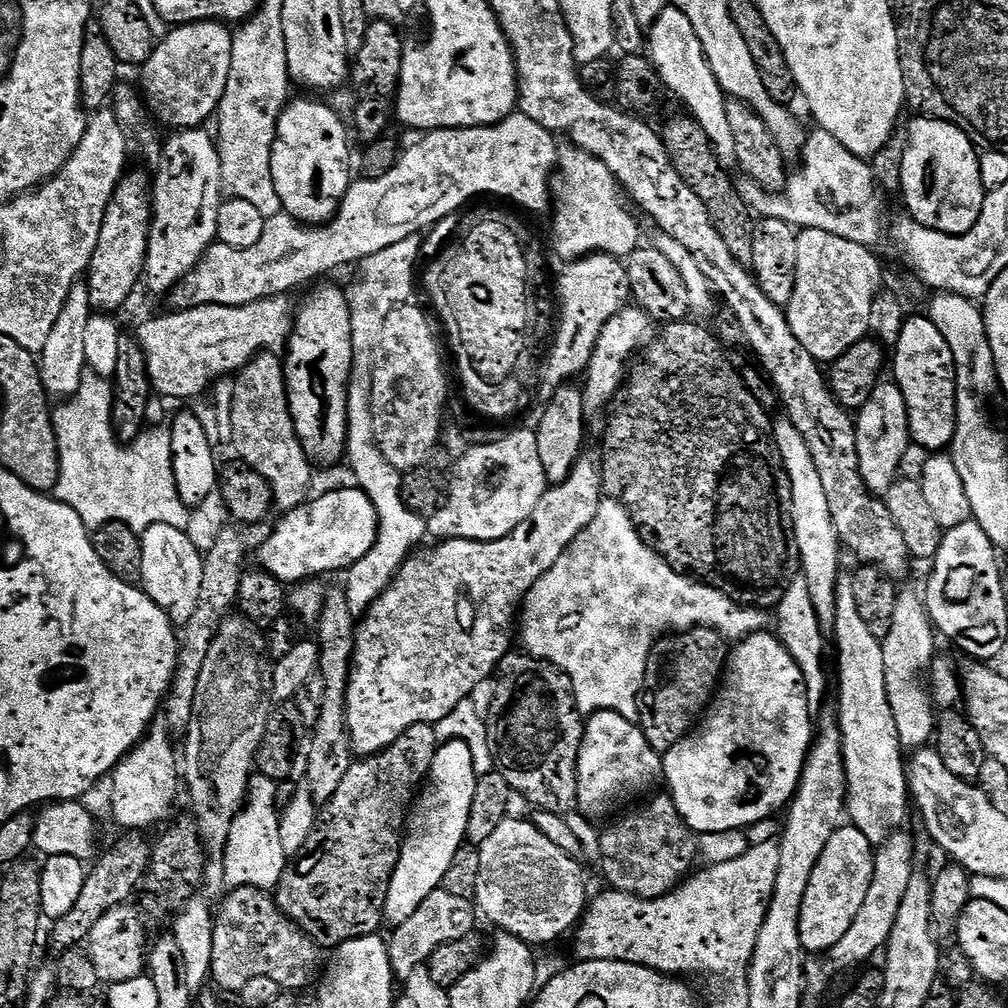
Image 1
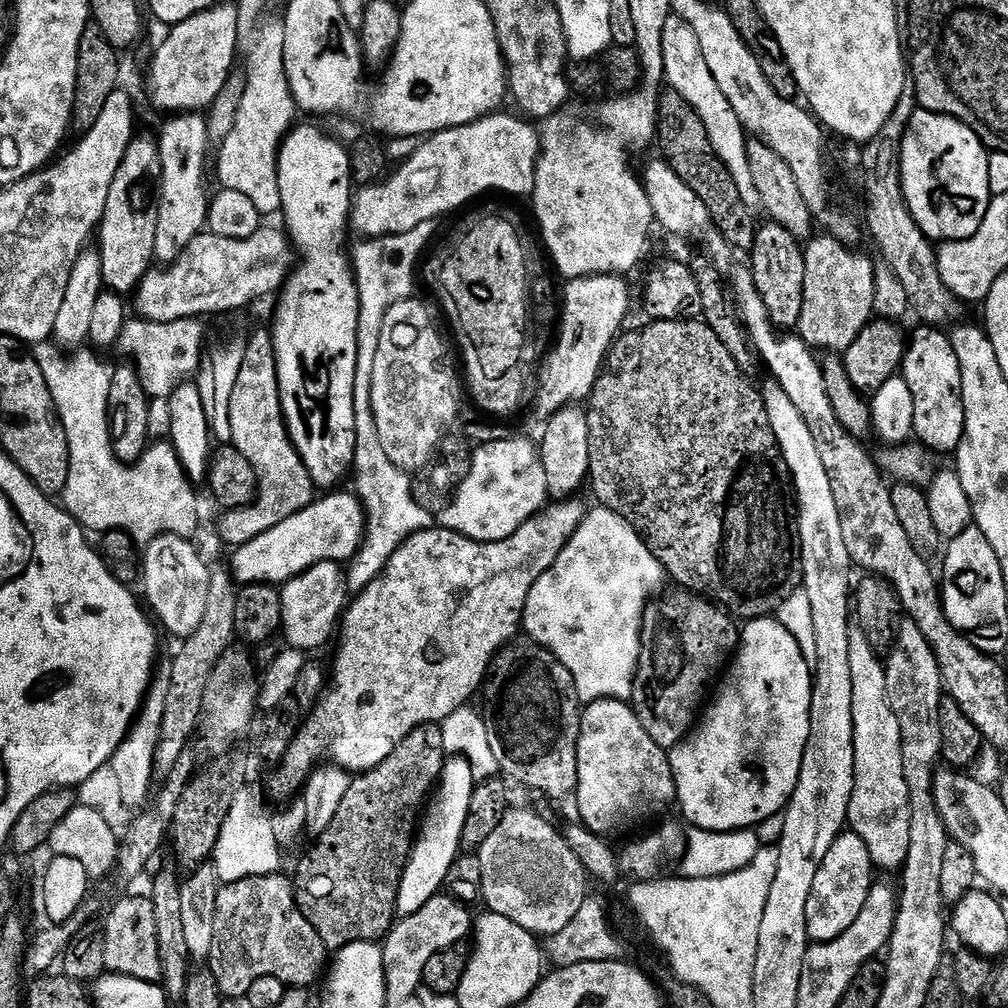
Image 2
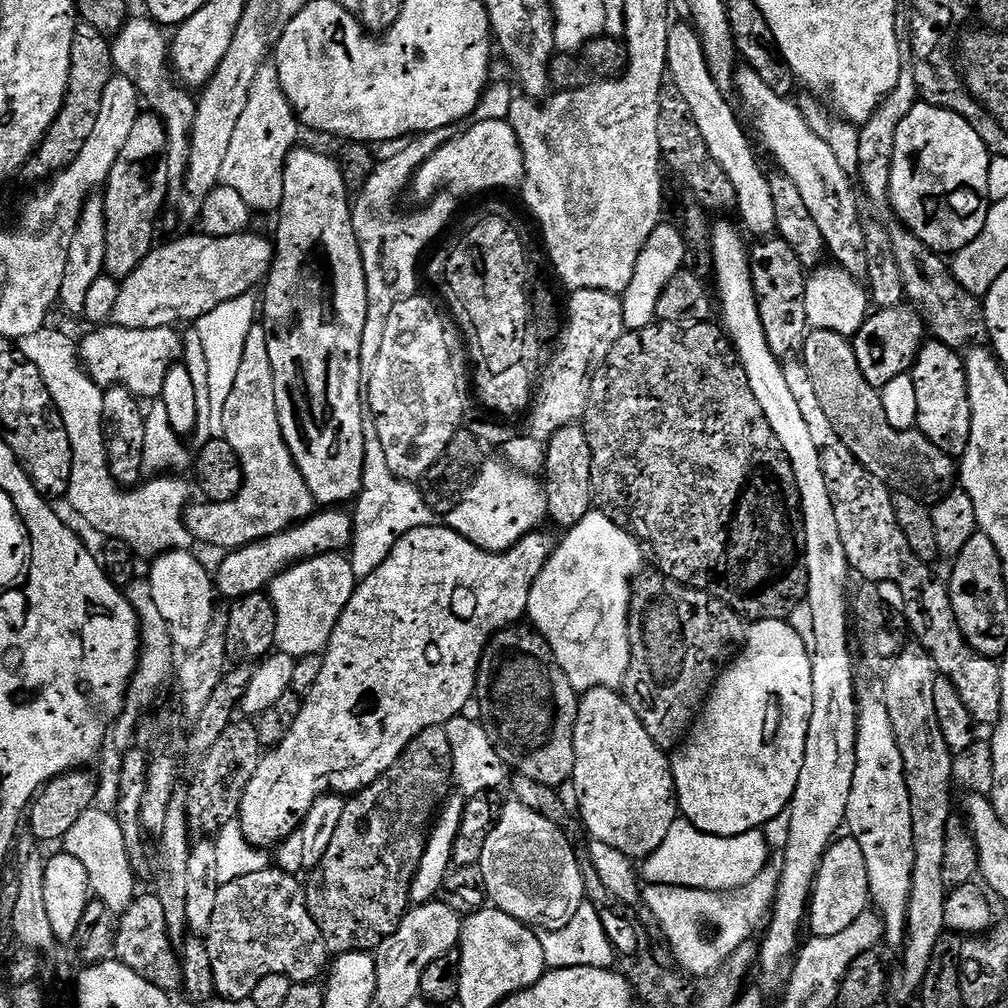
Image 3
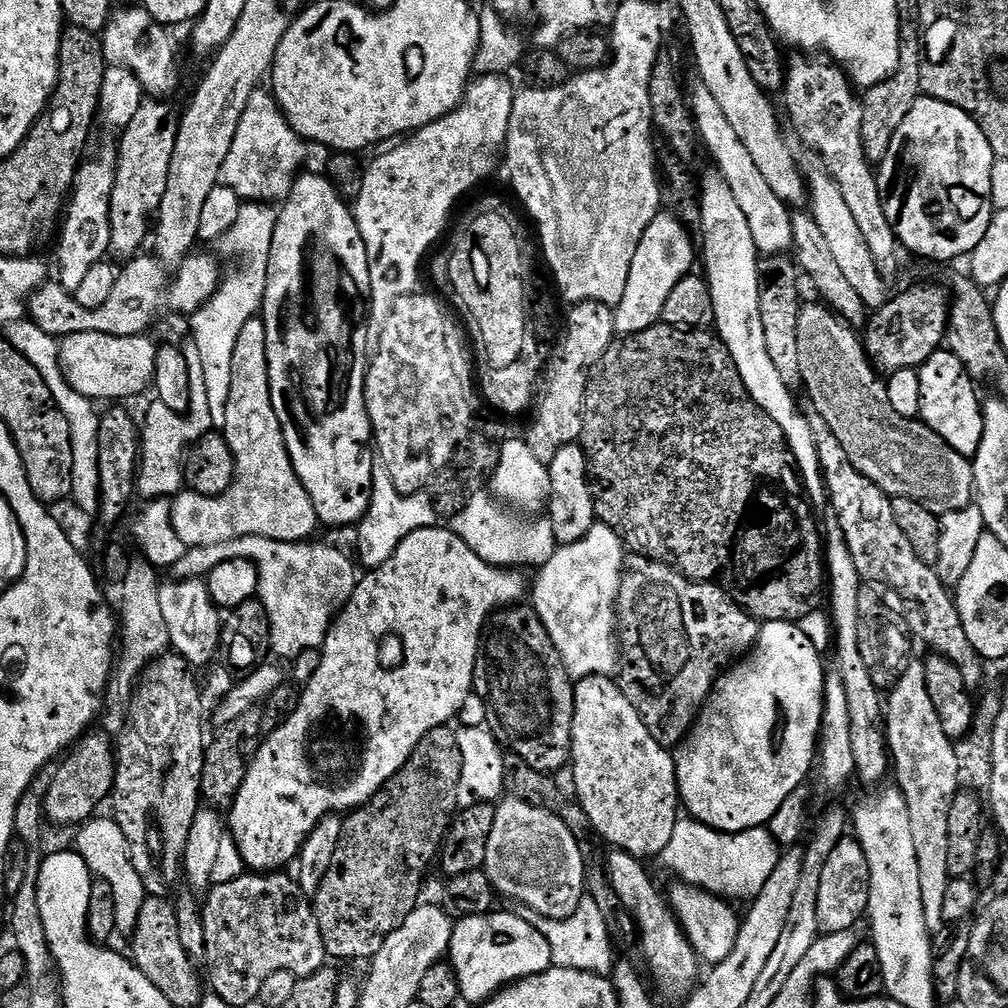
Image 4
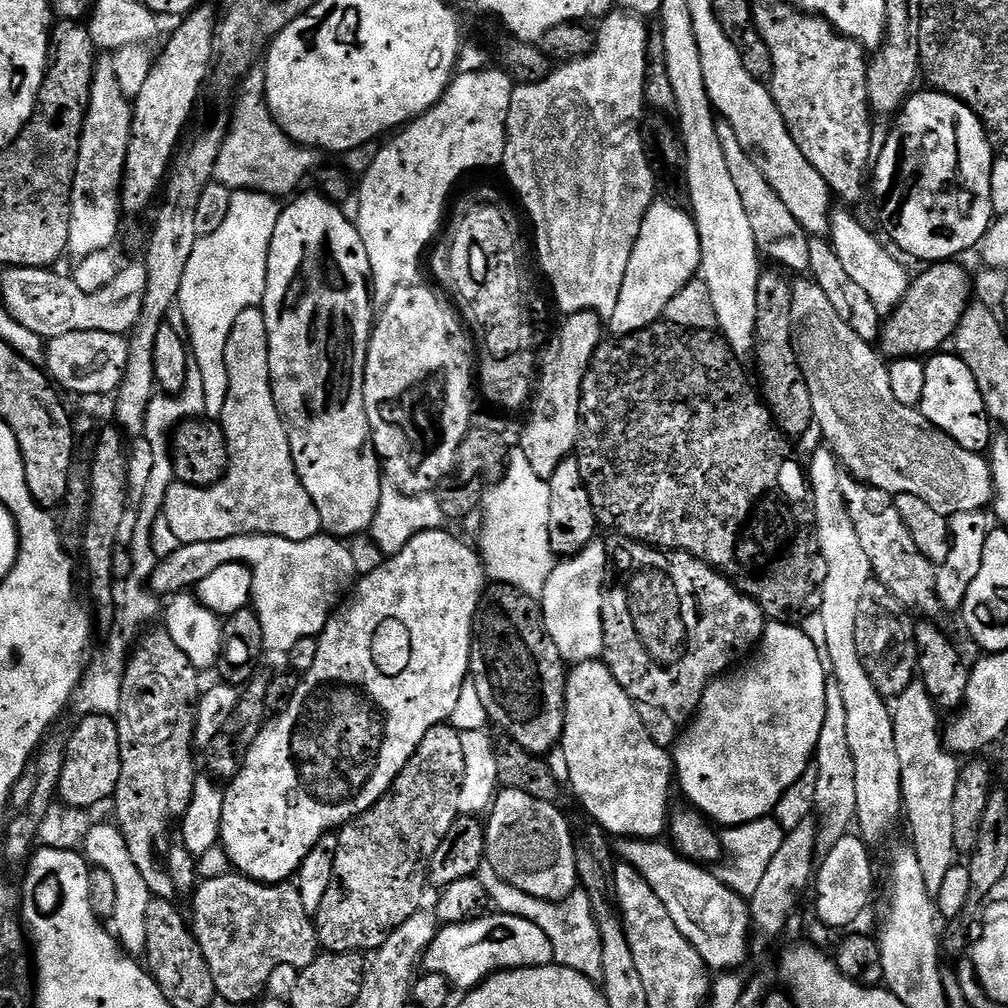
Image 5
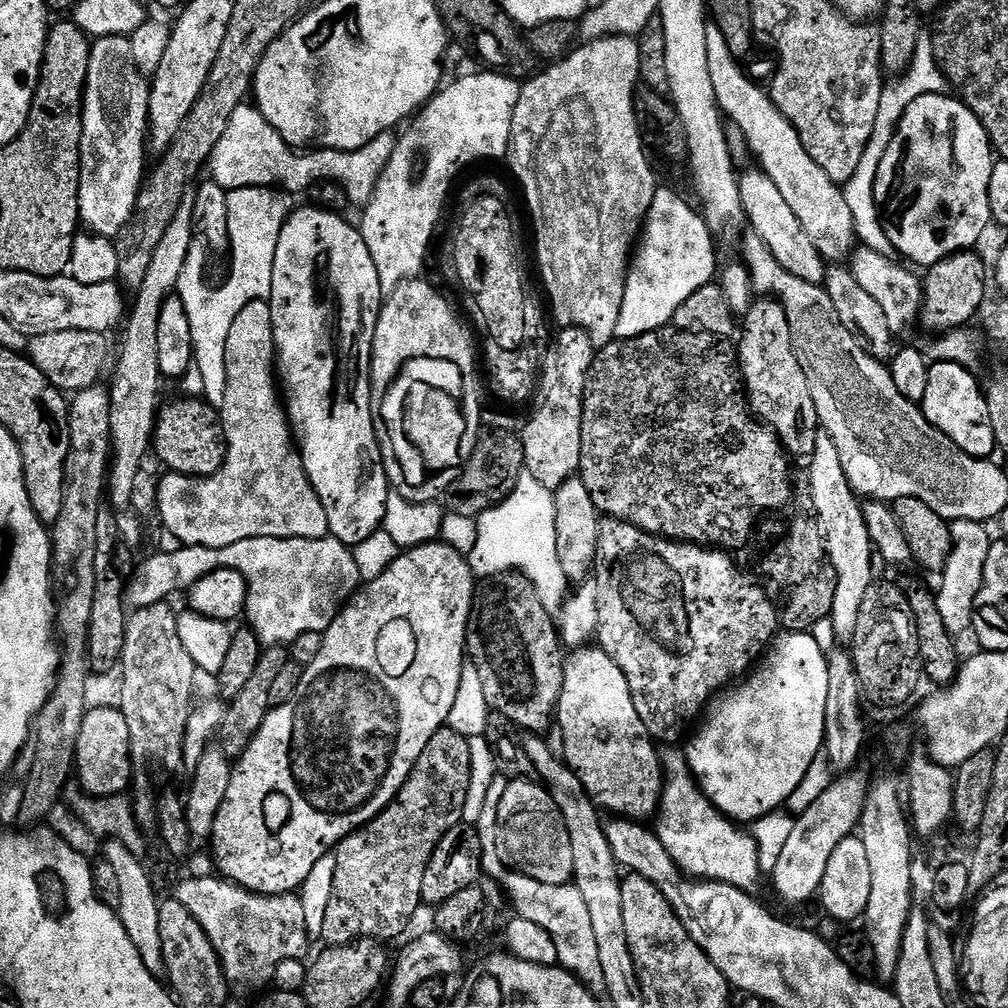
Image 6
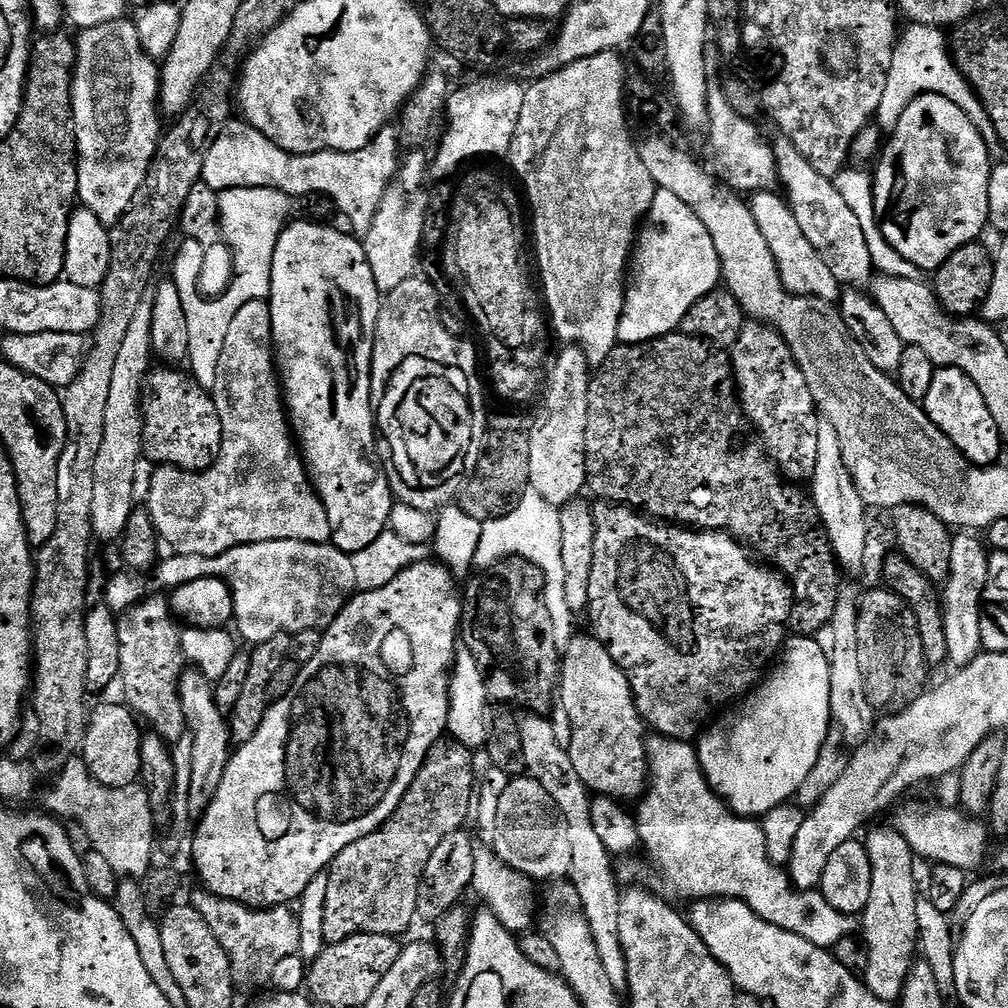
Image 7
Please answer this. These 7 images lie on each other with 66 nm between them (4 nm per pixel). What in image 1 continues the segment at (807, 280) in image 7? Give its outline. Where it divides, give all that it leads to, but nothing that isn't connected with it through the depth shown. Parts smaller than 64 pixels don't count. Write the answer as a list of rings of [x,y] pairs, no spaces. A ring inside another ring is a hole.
[[[669,6],[658,14],[646,32],[646,52],[656,73],[660,75],[660,83],[668,88],[685,104],[687,111],[706,130],[706,138],[710,138],[712,148],[720,163],[728,166],[735,161],[734,134],[730,131],[730,118],[726,118],[724,91],[718,86],[714,74],[710,70],[710,62],[706,62],[706,54],[702,50],[702,42],[698,42],[698,34],[694,34],[694,26],[690,26],[690,18],[682,14],[682,10]]]

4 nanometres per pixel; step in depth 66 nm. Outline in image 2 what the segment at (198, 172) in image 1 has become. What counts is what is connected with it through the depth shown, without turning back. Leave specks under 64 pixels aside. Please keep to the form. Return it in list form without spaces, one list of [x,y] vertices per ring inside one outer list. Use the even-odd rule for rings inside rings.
[[[176,114],[164,124],[164,129],[158,135],[160,157],[162,158],[162,178],[160,179],[160,205],[158,206],[158,234],[154,238],[156,260],[161,265],[167,266],[179,260],[181,254],[194,242],[196,236],[205,231],[208,223],[208,172],[210,176],[210,160],[208,164],[208,122],[200,114]]]

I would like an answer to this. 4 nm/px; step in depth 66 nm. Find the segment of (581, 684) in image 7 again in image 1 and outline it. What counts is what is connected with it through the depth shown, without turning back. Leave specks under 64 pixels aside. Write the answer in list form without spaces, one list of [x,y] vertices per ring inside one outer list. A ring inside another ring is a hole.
[[[593,712],[587,717],[576,771],[579,811],[584,811],[588,816],[611,817],[633,802],[655,793],[663,780],[664,757],[654,750],[654,746],[650,746],[637,721],[622,718],[622,714],[617,712]]]

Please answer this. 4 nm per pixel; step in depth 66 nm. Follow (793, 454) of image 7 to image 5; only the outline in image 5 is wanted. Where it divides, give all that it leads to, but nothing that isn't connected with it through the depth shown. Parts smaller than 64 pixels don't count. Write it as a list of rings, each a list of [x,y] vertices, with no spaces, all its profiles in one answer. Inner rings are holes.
[[[761,271],[758,282],[758,314],[756,315],[756,346],[754,349],[754,361],[760,367],[760,380],[764,383],[762,396],[772,410],[780,431],[789,438],[804,436],[808,427],[813,427],[812,403],[810,402],[810,390],[806,386],[806,378],[800,369],[800,359],[796,357],[796,351],[792,345],[792,284],[789,277],[783,271]]]

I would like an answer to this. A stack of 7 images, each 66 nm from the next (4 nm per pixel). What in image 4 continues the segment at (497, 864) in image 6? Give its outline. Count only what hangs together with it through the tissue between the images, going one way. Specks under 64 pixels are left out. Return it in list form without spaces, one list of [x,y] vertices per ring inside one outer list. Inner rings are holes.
[[[585,894],[578,902],[578,908],[574,910],[574,914],[570,914],[565,920],[546,918],[526,907],[521,907],[518,914],[526,922],[530,922],[530,926],[534,926],[534,930],[538,930],[538,934],[542,934],[546,942],[550,942],[550,954],[555,967],[601,974],[611,973],[614,967],[614,955],[612,956],[614,941],[608,935],[602,910],[598,910],[598,902],[594,902],[594,898]]]

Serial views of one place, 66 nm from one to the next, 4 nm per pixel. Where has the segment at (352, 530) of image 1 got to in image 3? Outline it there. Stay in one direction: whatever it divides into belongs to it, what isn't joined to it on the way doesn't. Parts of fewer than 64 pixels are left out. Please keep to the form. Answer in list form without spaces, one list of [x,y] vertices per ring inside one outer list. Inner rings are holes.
[[[320,510],[303,520],[300,524],[295,524],[292,528],[287,528],[285,532],[274,534],[265,540],[259,540],[253,544],[247,544],[245,548],[237,548],[229,551],[221,568],[214,575],[214,588],[221,597],[229,596],[229,601],[235,602],[242,599],[246,594],[263,592],[269,587],[272,580],[279,576],[281,572],[291,568],[293,564],[302,563],[311,559],[312,556],[326,555],[328,553],[343,553],[352,547],[352,516],[344,513],[344,510]]]

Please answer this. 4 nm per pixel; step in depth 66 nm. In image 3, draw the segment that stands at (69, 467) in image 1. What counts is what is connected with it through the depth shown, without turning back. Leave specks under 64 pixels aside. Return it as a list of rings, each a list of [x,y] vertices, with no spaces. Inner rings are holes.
[[[45,326],[39,328],[34,334],[25,336],[22,341],[22,351],[27,356],[30,362],[34,362],[34,366],[38,366],[38,374],[42,374],[42,382],[46,382],[46,390],[50,390],[50,398],[54,398],[54,406],[58,410],[58,414],[62,414],[62,422],[66,426],[66,434],[70,434],[70,450],[72,451],[72,469],[70,470],[70,486],[68,487],[68,495],[66,497],[67,503],[72,503],[72,508],[93,528],[96,532],[101,532],[101,537],[109,540],[121,540],[126,542],[126,546],[130,546],[137,557],[146,558],[145,561],[151,562],[157,556],[161,556],[163,552],[187,552],[191,549],[194,543],[192,532],[188,529],[188,524],[184,520],[184,513],[190,507],[190,499],[188,500],[188,484],[176,474],[163,474],[155,478],[145,479],[143,482],[136,485],[134,488],[127,490],[121,488],[120,483],[110,474],[110,466],[106,458],[106,446],[104,445],[104,427],[102,426],[102,402],[104,401],[105,389],[101,388],[99,384],[94,382],[94,378],[90,378],[90,374],[85,370],[84,363],[80,361],[80,349],[77,341],[71,340],[64,332],[59,332],[53,326]]]

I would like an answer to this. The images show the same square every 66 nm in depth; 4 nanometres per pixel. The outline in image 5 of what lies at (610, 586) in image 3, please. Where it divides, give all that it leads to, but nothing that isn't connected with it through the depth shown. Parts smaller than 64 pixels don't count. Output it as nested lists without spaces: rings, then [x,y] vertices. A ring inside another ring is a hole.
[[[599,542],[588,544],[574,556],[561,559],[546,582],[542,611],[544,625],[569,665],[599,660],[604,655],[604,579],[610,576],[610,552]]]

